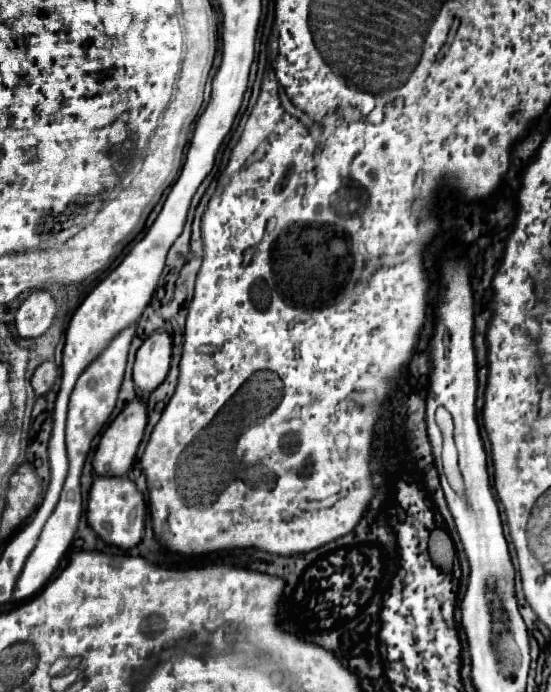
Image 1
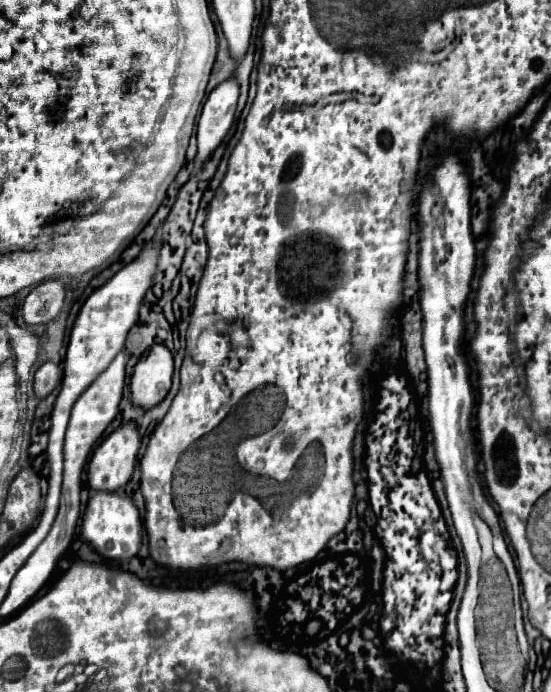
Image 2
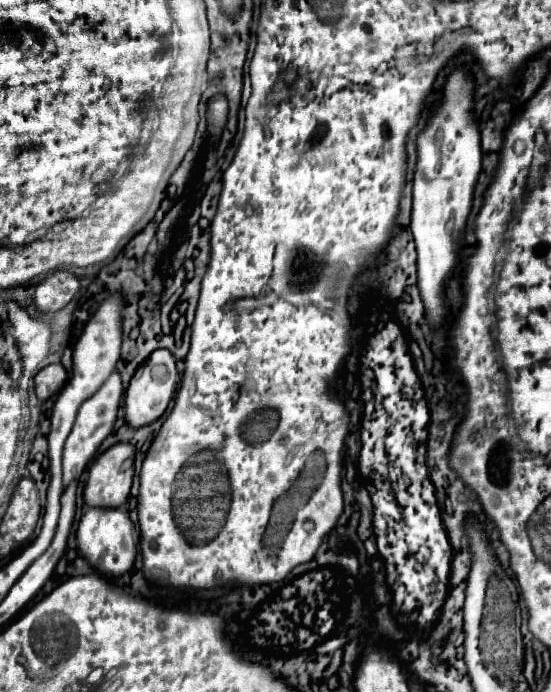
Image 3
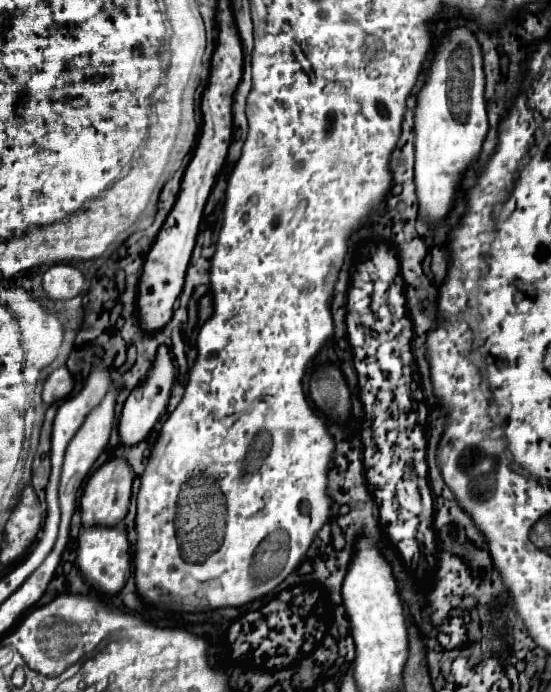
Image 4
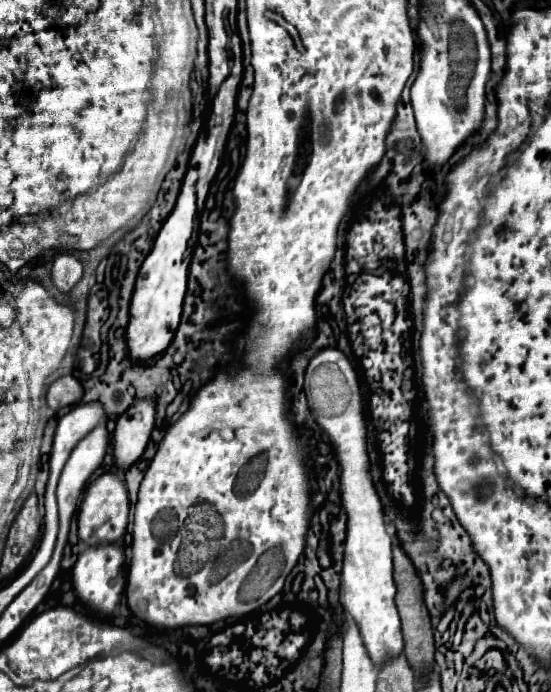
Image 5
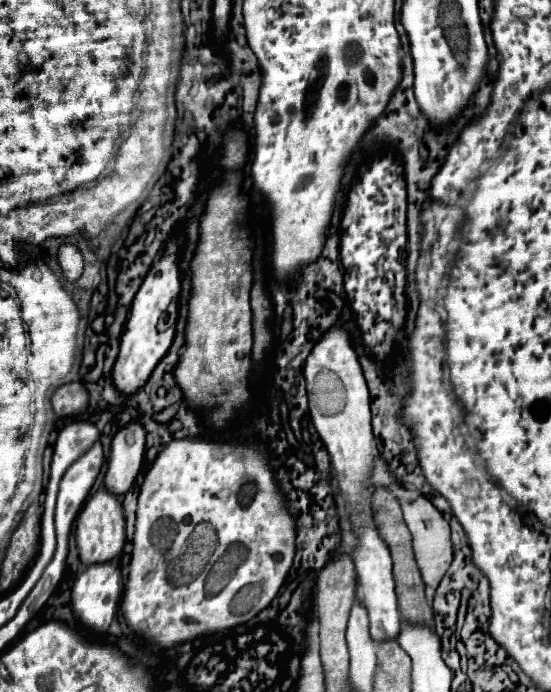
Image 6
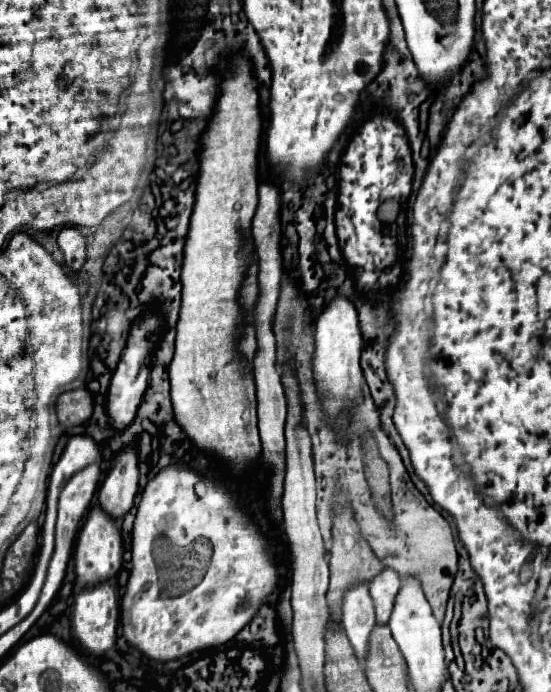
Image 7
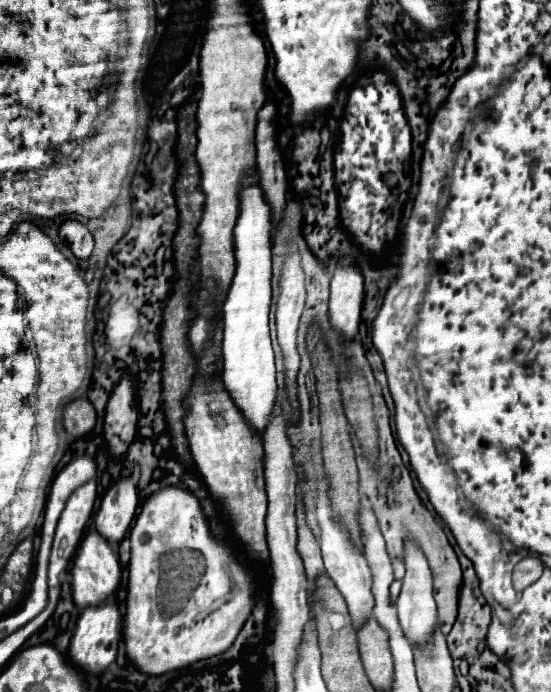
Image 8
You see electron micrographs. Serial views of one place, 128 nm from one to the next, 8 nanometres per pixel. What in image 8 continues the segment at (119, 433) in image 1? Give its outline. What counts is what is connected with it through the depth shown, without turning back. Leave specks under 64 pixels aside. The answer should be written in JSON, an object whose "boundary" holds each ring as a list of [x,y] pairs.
{"boundary":[[[90,528],[86,532],[86,536],[82,538],[78,550],[76,550],[76,558],[74,558],[74,566],[72,566],[72,596],[78,608],[86,608],[86,606],[96,606],[102,604],[102,600],[106,600],[118,586],[120,582],[120,560],[116,550],[112,548],[112,544],[100,536],[100,532],[96,532],[94,528]]]}

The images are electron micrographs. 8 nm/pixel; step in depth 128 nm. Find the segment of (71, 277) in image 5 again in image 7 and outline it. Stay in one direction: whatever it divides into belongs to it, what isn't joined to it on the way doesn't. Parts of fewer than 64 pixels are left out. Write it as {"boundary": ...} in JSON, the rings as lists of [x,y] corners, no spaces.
{"boundary":[[[64,228],[58,236],[58,246],[64,254],[66,266],[72,270],[80,270],[86,262],[86,242],[82,234],[74,228]]]}

